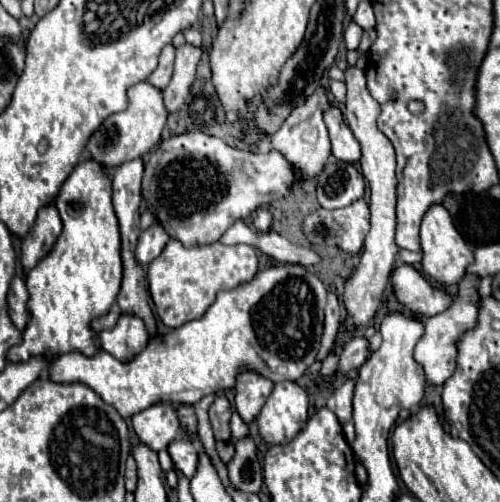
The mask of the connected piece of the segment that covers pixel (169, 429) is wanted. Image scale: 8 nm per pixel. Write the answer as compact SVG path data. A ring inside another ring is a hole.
M154 404L132 416L132 428L144 446L160 452L178 438L180 422L172 404Z

